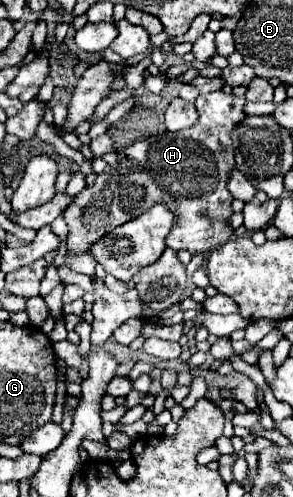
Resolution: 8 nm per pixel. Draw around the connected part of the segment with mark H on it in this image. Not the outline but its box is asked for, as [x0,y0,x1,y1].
[64,91,244,255]

